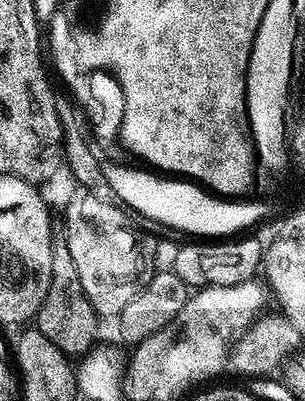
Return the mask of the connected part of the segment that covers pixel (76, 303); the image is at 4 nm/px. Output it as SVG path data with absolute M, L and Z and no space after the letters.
M56 258L52 262L52 277L50 290L46 290L46 298L38 310L34 324L40 329L58 350L64 352L68 358L83 357L93 349L97 343L96 323L98 317L94 306L86 298L82 290L82 282L78 278L78 270L74 270L74 262L67 258Z

